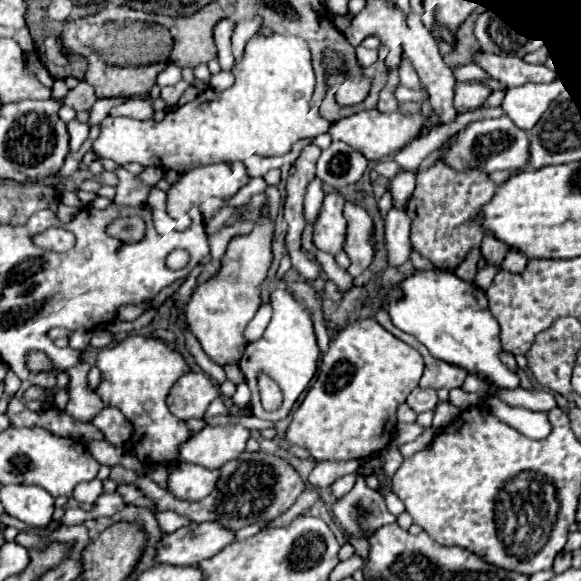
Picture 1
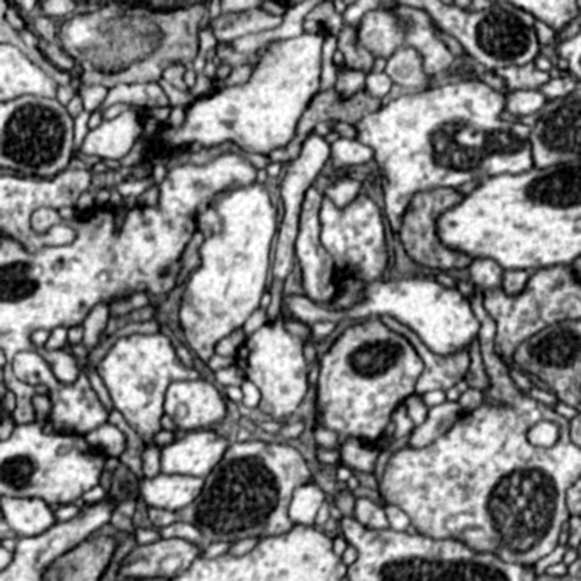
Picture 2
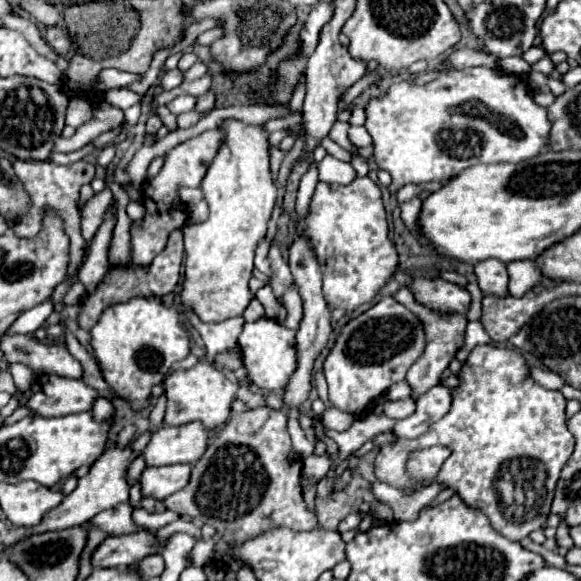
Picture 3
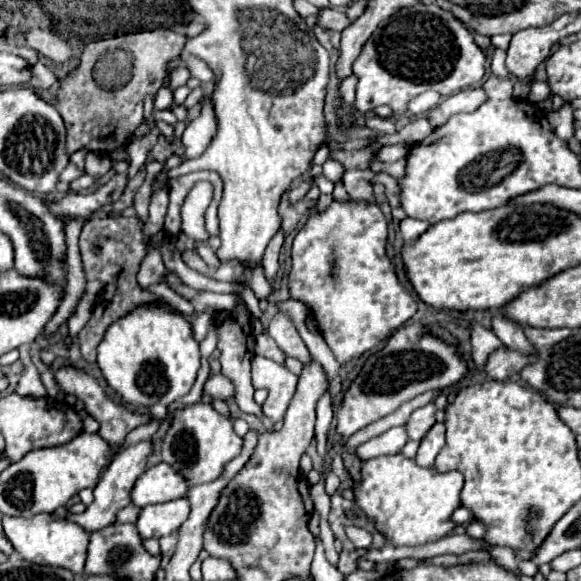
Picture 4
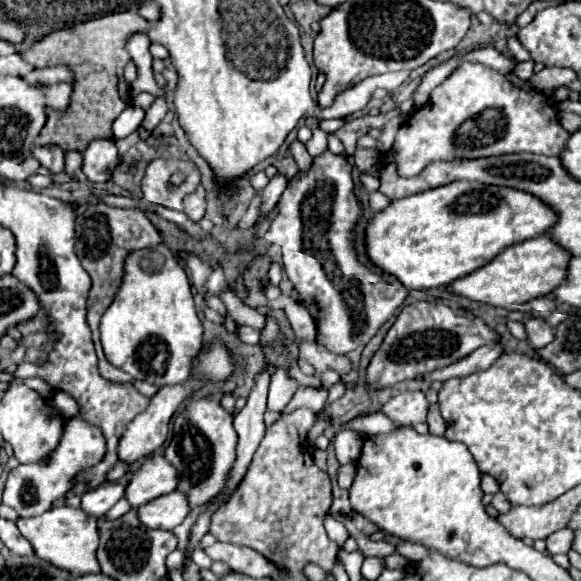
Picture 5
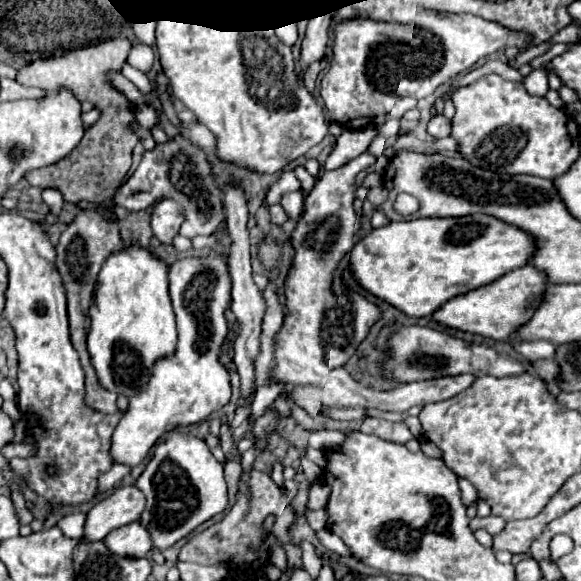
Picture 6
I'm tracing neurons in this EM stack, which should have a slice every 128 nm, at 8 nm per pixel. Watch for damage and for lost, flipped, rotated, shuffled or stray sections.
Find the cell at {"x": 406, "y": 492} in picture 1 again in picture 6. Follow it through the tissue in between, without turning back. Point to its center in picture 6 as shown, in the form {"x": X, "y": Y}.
{"x": 511, "y": 438}

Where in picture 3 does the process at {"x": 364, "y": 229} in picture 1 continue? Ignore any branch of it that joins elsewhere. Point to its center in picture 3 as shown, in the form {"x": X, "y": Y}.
{"x": 331, "y": 171}

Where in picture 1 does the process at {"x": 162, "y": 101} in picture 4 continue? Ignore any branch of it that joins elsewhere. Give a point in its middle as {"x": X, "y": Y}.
{"x": 82, "y": 98}

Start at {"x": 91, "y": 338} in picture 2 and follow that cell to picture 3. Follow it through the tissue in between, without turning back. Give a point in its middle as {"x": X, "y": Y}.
{"x": 95, "y": 266}

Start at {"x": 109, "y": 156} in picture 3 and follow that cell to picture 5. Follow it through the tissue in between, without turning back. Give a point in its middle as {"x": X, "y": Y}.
{"x": 127, "y": 123}

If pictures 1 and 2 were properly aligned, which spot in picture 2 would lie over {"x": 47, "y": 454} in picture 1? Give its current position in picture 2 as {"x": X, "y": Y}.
{"x": 42, "y": 458}

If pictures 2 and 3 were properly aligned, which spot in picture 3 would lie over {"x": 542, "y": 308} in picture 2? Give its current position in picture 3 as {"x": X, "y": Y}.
{"x": 539, "y": 295}

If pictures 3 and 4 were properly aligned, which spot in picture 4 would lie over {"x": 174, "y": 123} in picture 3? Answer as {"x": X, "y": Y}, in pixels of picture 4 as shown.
{"x": 187, "y": 155}

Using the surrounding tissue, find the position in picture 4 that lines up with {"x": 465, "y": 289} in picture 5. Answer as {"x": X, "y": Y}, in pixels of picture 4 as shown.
{"x": 482, "y": 315}

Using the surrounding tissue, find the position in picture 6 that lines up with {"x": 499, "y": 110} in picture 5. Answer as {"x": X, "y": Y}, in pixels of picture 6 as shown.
{"x": 516, "y": 136}

